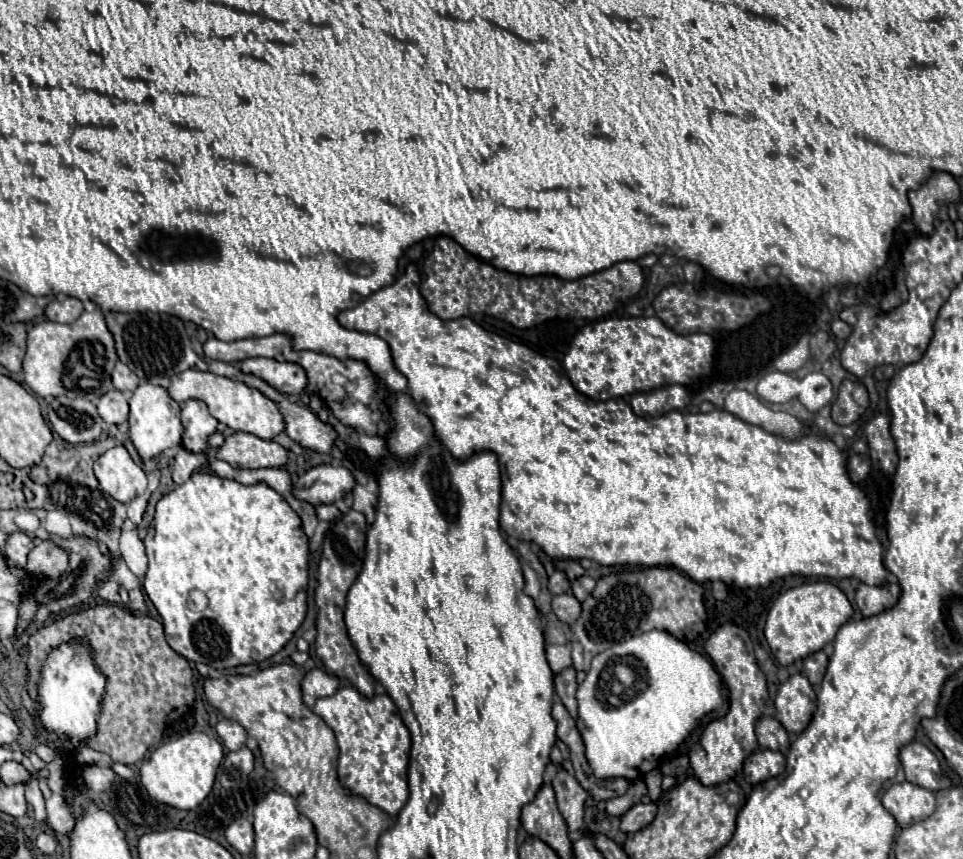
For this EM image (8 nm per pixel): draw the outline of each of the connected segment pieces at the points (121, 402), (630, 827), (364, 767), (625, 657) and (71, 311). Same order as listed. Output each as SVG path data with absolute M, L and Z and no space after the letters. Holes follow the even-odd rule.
M108 390L100 400L98 400L98 414L112 424L120 424L128 418L128 402L124 392L120 390Z
M636 804L622 816L620 830L638 832L654 820L654 814L656 814L656 804Z
M354 686L340 688L334 696L320 698L314 712L334 730L340 758L338 776L366 802L396 816L408 800L408 762L410 762L410 732L404 726L396 704L384 694L366 698Z
M650 630L650 632L644 632L644 634L638 634L626 642L620 642L604 652L600 652L598 656L594 656L592 660L592 668L588 670L586 674L586 680L580 684L578 692L576 692L576 700L578 700L578 730L582 734L582 740L584 740L584 746L586 746L586 758L592 766L592 772L596 778L616 778L616 776L622 776L626 780L638 780L638 778L644 778L652 768L656 768L656 764L672 754L688 736L690 732L696 728L696 724L706 716L706 714L712 714L716 712L720 706L722 706L722 678L716 674L714 666L698 652L690 650L684 642L680 642L678 638L674 638L670 632L664 632L664 630ZM614 678L624 686L624 692L620 696L620 700L614 700Z
M66 298L66 300L54 300L46 306L46 318L52 322L74 322L82 314L84 306L78 298Z

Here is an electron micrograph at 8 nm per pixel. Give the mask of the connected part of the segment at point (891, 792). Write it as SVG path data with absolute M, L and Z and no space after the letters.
M900 782L892 784L882 794L882 804L896 818L898 824L914 824L934 812L936 798L932 790L910 782Z

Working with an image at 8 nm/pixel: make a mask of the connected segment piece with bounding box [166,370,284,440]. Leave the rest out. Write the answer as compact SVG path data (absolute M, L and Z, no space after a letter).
M184 370L182 374L174 374L170 378L170 384L166 386L166 390L170 398L174 398L178 404L184 404L188 400L202 400L208 406L208 412L218 422L230 426L236 432L250 432L262 440L270 440L284 430L284 422L276 404L270 398L266 398L262 392L248 388L244 382L228 380L212 372Z

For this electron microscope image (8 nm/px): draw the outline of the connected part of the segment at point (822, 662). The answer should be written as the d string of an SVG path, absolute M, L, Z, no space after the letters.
M822 650L804 658L804 674L812 686L818 686L822 682L826 666L828 666L828 656Z

